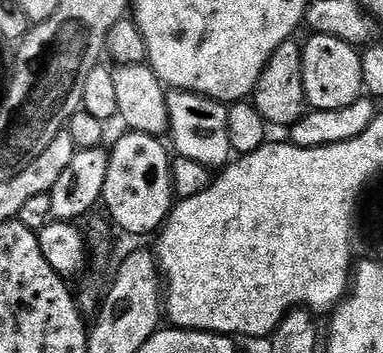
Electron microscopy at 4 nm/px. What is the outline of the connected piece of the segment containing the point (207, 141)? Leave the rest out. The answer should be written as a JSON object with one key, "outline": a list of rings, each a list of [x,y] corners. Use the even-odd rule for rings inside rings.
{"outline":[[[172,90],[167,98],[167,129],[170,146],[180,159],[197,161],[208,169],[222,169],[227,166],[233,152],[229,145],[228,108],[216,99],[188,91]]]}

